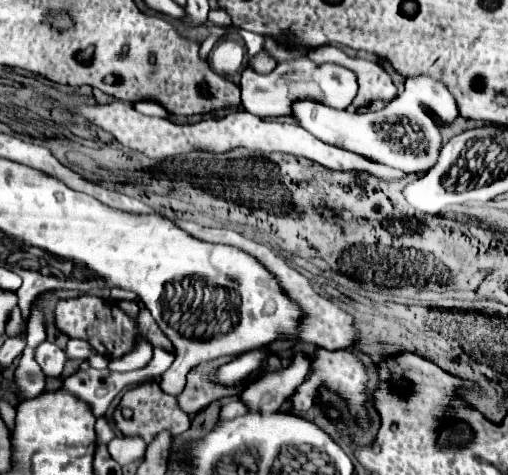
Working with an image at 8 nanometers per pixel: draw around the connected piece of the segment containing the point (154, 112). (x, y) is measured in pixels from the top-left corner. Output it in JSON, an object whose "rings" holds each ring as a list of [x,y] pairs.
{"rings":[[[136,102],[134,108],[140,112],[140,114],[146,114],[146,116],[160,116],[160,118],[168,118],[166,110],[162,106],[158,106],[156,102]]]}

